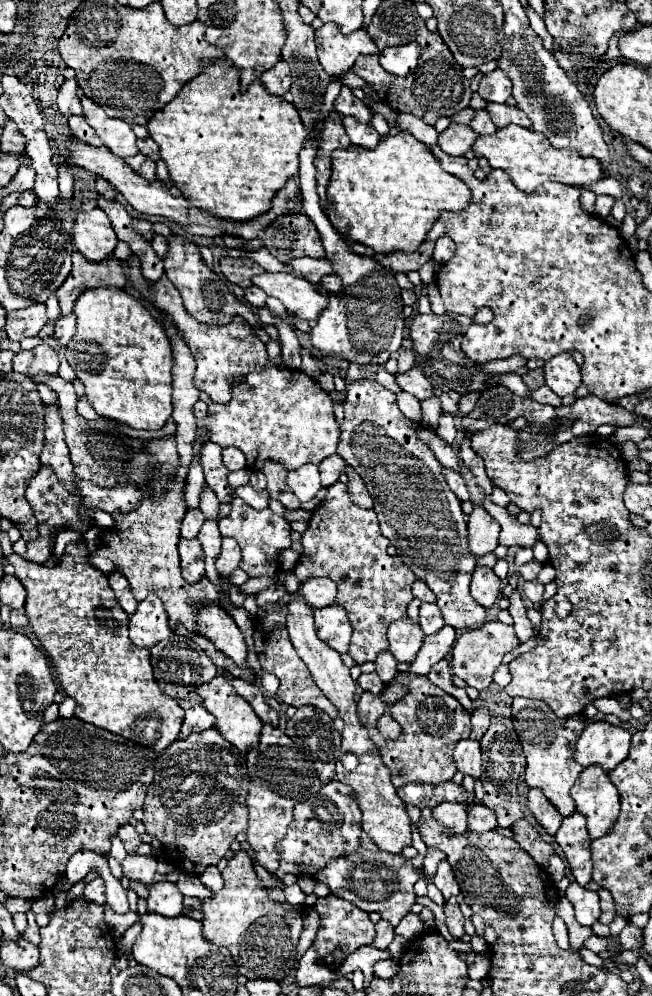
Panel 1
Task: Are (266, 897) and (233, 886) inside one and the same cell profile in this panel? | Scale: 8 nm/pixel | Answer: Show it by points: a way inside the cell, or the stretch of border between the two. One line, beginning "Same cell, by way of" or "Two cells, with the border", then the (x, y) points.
Same cell, by way of (247, 894)

